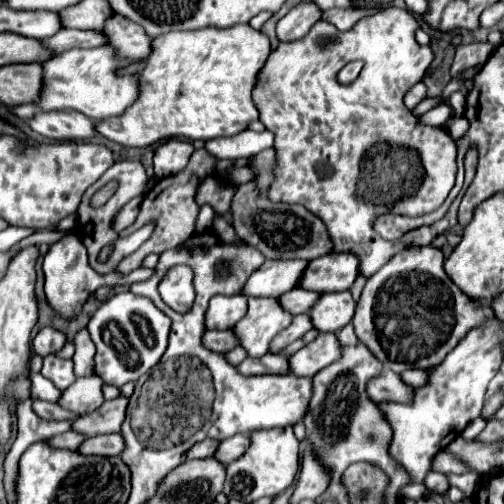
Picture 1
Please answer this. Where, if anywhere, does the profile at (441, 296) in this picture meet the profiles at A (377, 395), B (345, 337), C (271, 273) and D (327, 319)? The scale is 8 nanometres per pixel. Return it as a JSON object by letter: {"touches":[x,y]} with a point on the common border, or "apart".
{"A":{"touches":[392,371]},"B":{"touches":[355,332]},"C":"apart","D":{"touches":[353,312]}}

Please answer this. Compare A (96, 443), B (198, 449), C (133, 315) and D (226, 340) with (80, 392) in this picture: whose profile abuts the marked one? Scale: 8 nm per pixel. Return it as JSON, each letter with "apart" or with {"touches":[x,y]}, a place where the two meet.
{"A":"apart","B":"apart","C":{"touches":[100,378]},"D":"apart"}

